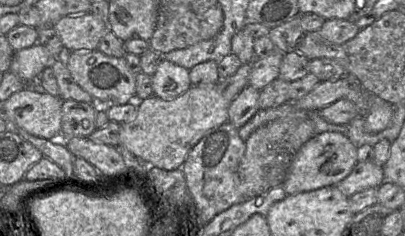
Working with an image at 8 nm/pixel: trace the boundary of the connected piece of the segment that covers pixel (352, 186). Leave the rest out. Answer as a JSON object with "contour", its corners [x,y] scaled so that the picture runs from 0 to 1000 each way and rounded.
{"contour":[[[881,682],[867,733],[830,788],[854,831],[909,797],[933,797],[948,771],[946,712],[926,686]]]}

